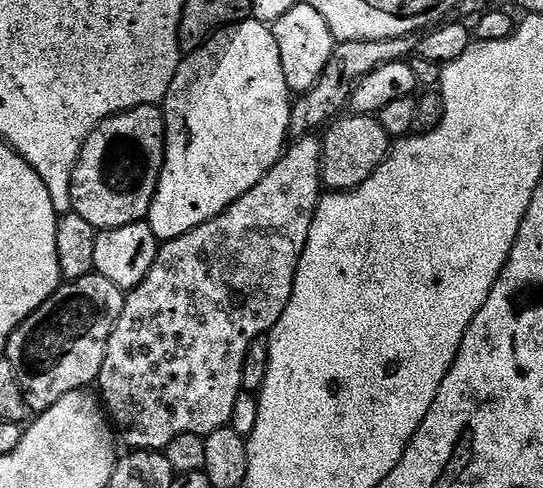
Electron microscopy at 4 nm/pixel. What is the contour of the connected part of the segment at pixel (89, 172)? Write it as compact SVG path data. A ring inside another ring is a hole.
M139 106L133 110L128 110L124 114L114 114L103 122L100 127L86 140L86 144L82 148L82 152L78 156L78 164L74 168L74 176L72 177L72 208L75 214L82 216L82 220L86 220L90 224L94 224L97 231L113 230L114 228L122 228L126 224L134 224L135 222L145 221L148 217L148 209L152 206L152 201L156 195L158 188L158 180L160 173L164 167L164 111L160 106Z

